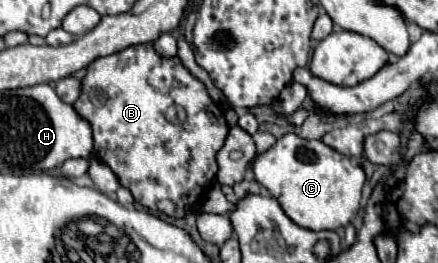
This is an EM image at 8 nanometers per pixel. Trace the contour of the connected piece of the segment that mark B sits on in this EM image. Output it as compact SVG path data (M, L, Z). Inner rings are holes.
M151 43L133 45L107 57L97 57L87 67L87 75L81 81L81 95L73 103L73 109L91 125L93 155L111 167L119 183L133 193L137 203L175 219L183 217L187 211L197 211L191 207L199 207L205 199L205 191L215 183L215 155L223 147L229 125L221 107L207 95L205 85L183 67L179 57L159 57ZM171 105L185 109L185 121L167 121L165 113Z

